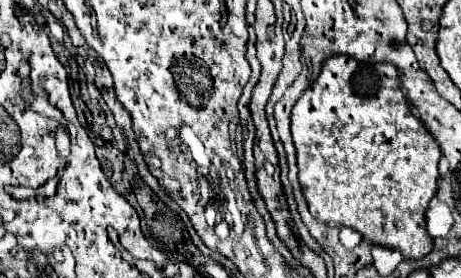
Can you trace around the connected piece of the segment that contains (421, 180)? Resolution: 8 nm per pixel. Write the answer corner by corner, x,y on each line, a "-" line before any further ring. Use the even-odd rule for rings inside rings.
351,56
327,58
323,62
323,70
321,70
319,78
313,82
313,86
293,106
293,112
291,112
291,134
293,134
293,144
295,144
295,150
297,150
297,168
299,168
297,176
299,176
299,184
301,184
303,196
305,196
305,200
309,204
309,212
313,214
315,220
321,220
325,224
349,226
349,228
357,230
373,246
377,244
377,246
399,250
403,254
403,258
407,258
407,260
419,260
419,258
423,258
423,256
427,256
431,252
433,240
431,240
431,236
427,234
427,228
425,228
425,210
429,208
429,200
437,192
437,180
439,180
437,162
441,158
441,152
439,152
439,144
433,140
433,136
421,124
421,120
415,118
409,112
407,98
403,96
403,92
399,88
399,76
397,76
397,68
393,64
385,64
385,62
365,64
365,62
359,62
359,60
351,58

